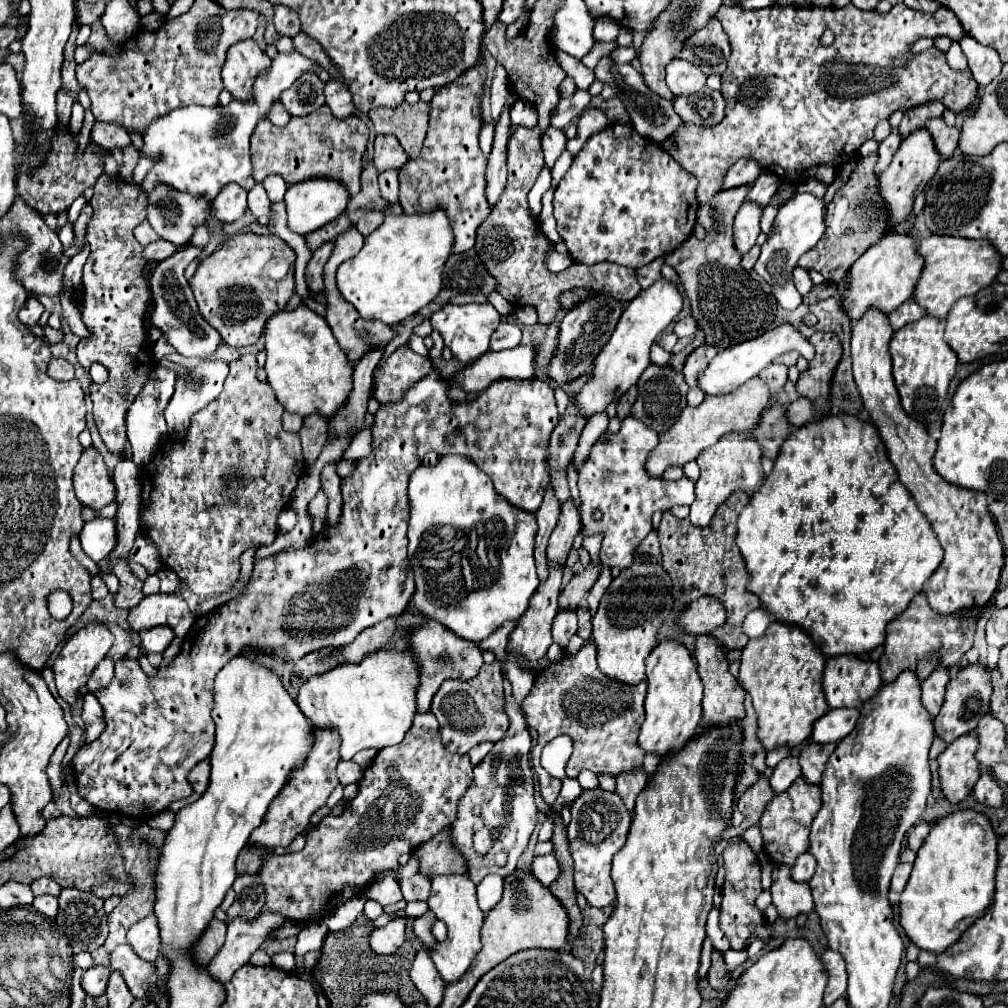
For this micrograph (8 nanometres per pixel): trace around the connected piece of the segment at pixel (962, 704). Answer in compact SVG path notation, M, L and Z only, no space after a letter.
M968 664L968 666L960 668L958 674L952 676L952 680L946 684L944 704L938 712L938 716L934 718L936 736L942 738L946 744L950 744L958 736L972 732L976 728L978 720L990 712L990 694L992 694L992 686L990 686L988 668L982 668L978 664Z

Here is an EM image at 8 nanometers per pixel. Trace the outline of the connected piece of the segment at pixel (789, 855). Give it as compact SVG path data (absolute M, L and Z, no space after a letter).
M796 778L786 792L776 794L768 802L768 808L764 810L758 824L760 824L760 834L764 840L764 852L768 854L768 858L772 858L772 864L792 866L794 860L806 852L808 830L810 830L810 824L812 824L816 812L820 810L820 800L822 798L820 798L818 786L812 786L812 784L804 782L802 778Z

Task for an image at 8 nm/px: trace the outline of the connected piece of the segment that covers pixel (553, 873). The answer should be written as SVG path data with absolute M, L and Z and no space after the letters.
M546 854L546 856L536 856L534 864L532 864L532 874L544 884L550 886L552 880L556 880L556 876L560 876L560 864L556 860L556 856Z

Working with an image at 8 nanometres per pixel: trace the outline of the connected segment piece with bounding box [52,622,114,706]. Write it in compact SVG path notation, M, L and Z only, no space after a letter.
M94 622L94 624L88 624L88 626L84 626L82 630L78 630L78 632L70 638L70 642L66 642L66 646L64 646L62 652L60 652L60 656L54 660L52 670L54 670L58 694L60 694L60 698L66 700L70 706L76 704L76 700L78 700L78 690L88 682L88 678L90 678L90 674L94 672L94 668L98 666L98 662L100 662L102 658L106 658L110 646L112 646L112 640L114 640L114 636L112 636L112 632L110 632L104 624L96 624L96 622Z

